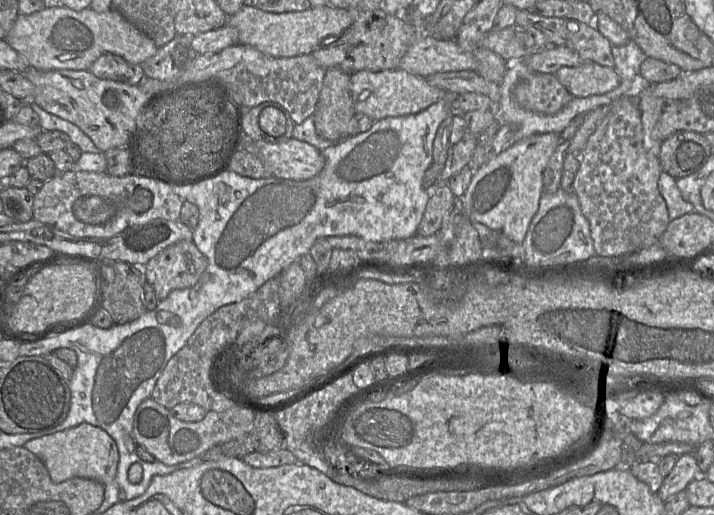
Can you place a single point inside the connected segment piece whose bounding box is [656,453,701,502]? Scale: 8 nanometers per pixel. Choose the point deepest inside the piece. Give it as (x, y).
(686, 469)

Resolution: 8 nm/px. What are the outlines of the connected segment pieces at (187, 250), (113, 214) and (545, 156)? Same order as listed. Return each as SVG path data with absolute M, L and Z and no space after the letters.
M178 241L148 261L145 281L164 300L173 290L194 286L206 267L207 258L193 241Z
M67 171L57 173L43 183L40 191L33 196L32 219L52 225L76 238L109 239L124 230L147 224L156 219L179 220L183 200L173 191L171 185L148 176L128 174L123 177L110 176L105 172Z
M558 133L523 138L475 170L469 187L458 199L470 221L484 224L513 242L522 244L543 195L543 171L560 141Z

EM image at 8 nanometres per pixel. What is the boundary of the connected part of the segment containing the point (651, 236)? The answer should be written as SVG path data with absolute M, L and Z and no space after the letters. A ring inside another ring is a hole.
M631 96L622 97L610 106L612 109L609 107L609 113L589 137L581 153L580 167L571 189L577 195L581 211L589 221L595 254L607 257L627 255L659 242L670 223L666 201L658 189L663 170L659 157L644 149L644 133L638 106Z

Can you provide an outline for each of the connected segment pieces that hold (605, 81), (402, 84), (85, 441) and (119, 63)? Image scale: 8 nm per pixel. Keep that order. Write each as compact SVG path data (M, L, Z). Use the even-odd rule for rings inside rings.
M584 62L576 67L562 67L555 75L573 98L604 95L620 84L614 68L594 62Z
M401 69L361 70L350 76L350 89L357 114L365 114L373 121L386 117L407 116L419 113L446 97L447 91L430 85L426 78Z
M89 423L29 440L24 447L43 461L50 478L56 483L81 477L107 484L117 474L119 452L116 442L105 430Z
M103 53L91 64L88 71L97 78L126 85L139 85L145 78L141 65L131 64L112 53Z

